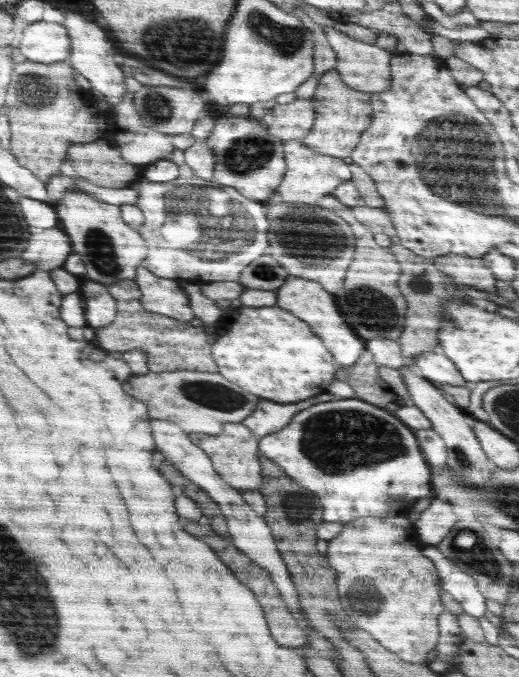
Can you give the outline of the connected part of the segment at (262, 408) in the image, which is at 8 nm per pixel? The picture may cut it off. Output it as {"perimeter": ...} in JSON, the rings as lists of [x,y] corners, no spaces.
{"perimeter":[[[328,392],[316,395],[308,400],[288,404],[260,399],[255,404],[252,414],[242,420],[241,423],[246,425],[256,438],[261,439],[267,434],[284,428],[297,412],[302,412],[302,410],[306,410],[314,404],[330,402],[334,399],[335,396]]]}

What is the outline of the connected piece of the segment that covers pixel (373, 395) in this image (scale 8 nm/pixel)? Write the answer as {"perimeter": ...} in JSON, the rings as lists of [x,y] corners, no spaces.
{"perimeter":[[[366,349],[358,357],[356,364],[349,368],[346,382],[356,391],[358,399],[384,408],[394,402],[397,394],[392,392],[389,384],[378,374],[379,364],[373,355]]]}

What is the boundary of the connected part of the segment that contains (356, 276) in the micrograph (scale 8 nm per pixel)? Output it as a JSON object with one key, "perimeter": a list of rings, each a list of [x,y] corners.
{"perimeter":[[[324,196],[324,198],[318,202],[318,206],[322,206],[322,208],[326,208],[326,210],[334,212],[336,216],[342,216],[342,220],[346,220],[346,222],[350,224],[350,228],[352,228],[352,232],[354,232],[354,236],[356,236],[356,252],[354,252],[354,260],[352,260],[352,264],[350,264],[350,268],[348,268],[348,272],[346,272],[344,290],[334,294],[334,296],[336,296],[336,298],[334,298],[334,304],[336,304],[338,312],[342,314],[342,318],[348,322],[350,328],[354,330],[358,336],[368,338],[368,340],[364,341],[370,341],[372,338],[383,338],[382,340],[388,338],[388,340],[398,342],[398,338],[405,327],[404,316],[406,314],[407,305],[406,302],[404,302],[402,294],[398,292],[398,286],[396,286],[400,264],[398,264],[398,261],[394,258],[394,254],[390,254],[388,248],[380,248],[380,246],[372,240],[370,228],[366,228],[364,224],[360,224],[360,222],[354,218],[350,206],[340,204],[334,196]]]}

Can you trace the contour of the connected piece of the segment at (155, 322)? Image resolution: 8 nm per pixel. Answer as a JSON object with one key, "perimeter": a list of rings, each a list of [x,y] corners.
{"perimeter":[[[122,280],[108,287],[107,291],[117,304],[115,320],[106,327],[95,330],[98,346],[112,352],[126,352],[132,348],[142,348],[148,356],[150,372],[198,371],[214,372],[219,369],[212,357],[212,344],[206,338],[203,326],[194,328],[188,322],[180,322],[169,316],[154,314],[144,310],[141,305],[142,293],[135,280]]]}

